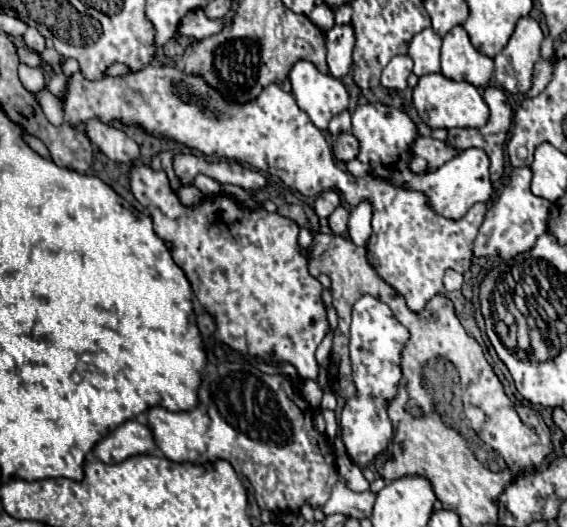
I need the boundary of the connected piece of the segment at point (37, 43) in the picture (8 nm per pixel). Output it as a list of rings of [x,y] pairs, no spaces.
[[[29,28],[29,30],[23,34],[23,40],[25,40],[25,44],[27,44],[31,50],[35,50],[37,54],[41,54],[41,52],[45,50],[45,38],[39,34],[37,28]]]

